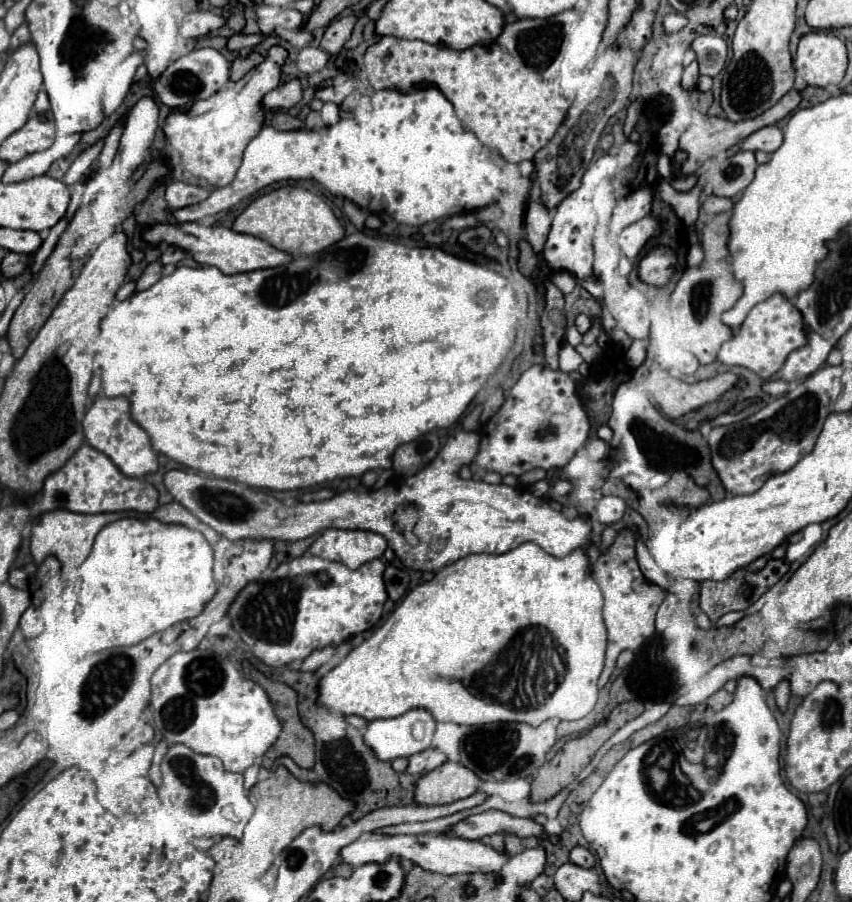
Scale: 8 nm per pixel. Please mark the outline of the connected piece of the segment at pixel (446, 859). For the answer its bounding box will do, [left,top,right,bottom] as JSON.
[341,834,509,874]

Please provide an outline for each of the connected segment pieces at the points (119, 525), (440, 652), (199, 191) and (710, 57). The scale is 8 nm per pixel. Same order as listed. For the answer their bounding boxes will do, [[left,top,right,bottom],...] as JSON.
[[19,518,217,688],[319,544,607,724],[165,180,209,210],[691,36,727,76]]

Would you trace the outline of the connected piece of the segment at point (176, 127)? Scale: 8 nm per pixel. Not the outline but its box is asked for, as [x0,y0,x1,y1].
[163,46,287,186]

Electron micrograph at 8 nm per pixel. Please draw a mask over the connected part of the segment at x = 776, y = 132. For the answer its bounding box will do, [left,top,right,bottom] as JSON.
[739,126,783,154]

